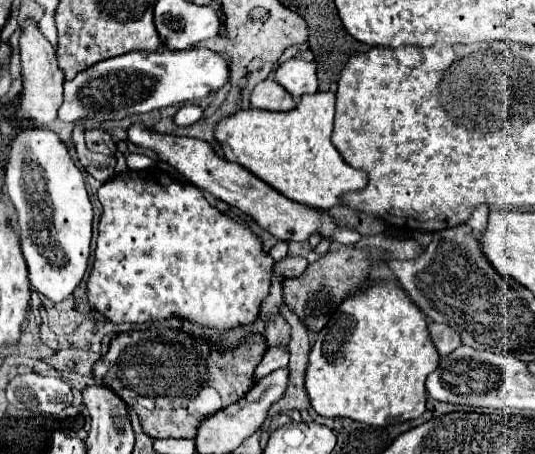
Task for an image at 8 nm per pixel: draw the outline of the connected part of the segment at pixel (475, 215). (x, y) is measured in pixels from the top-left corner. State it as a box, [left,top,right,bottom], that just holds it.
[467,205,489,233]

